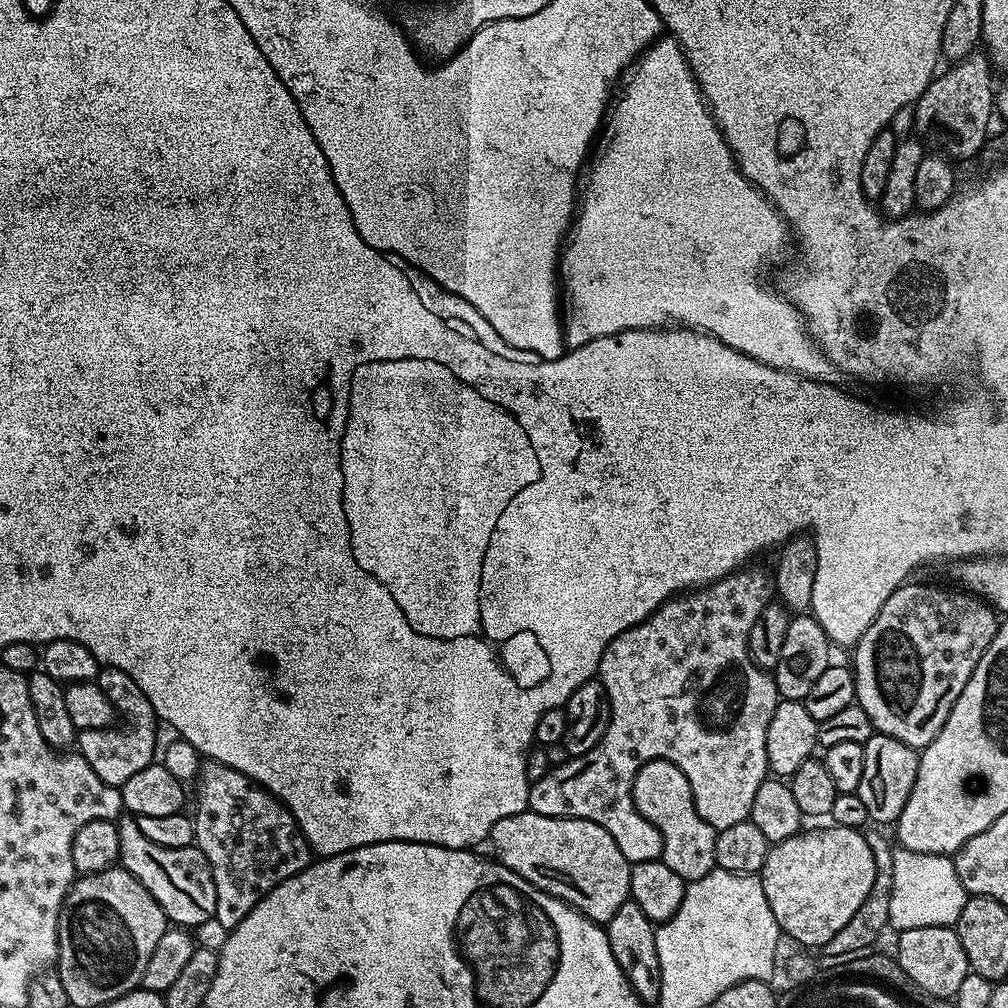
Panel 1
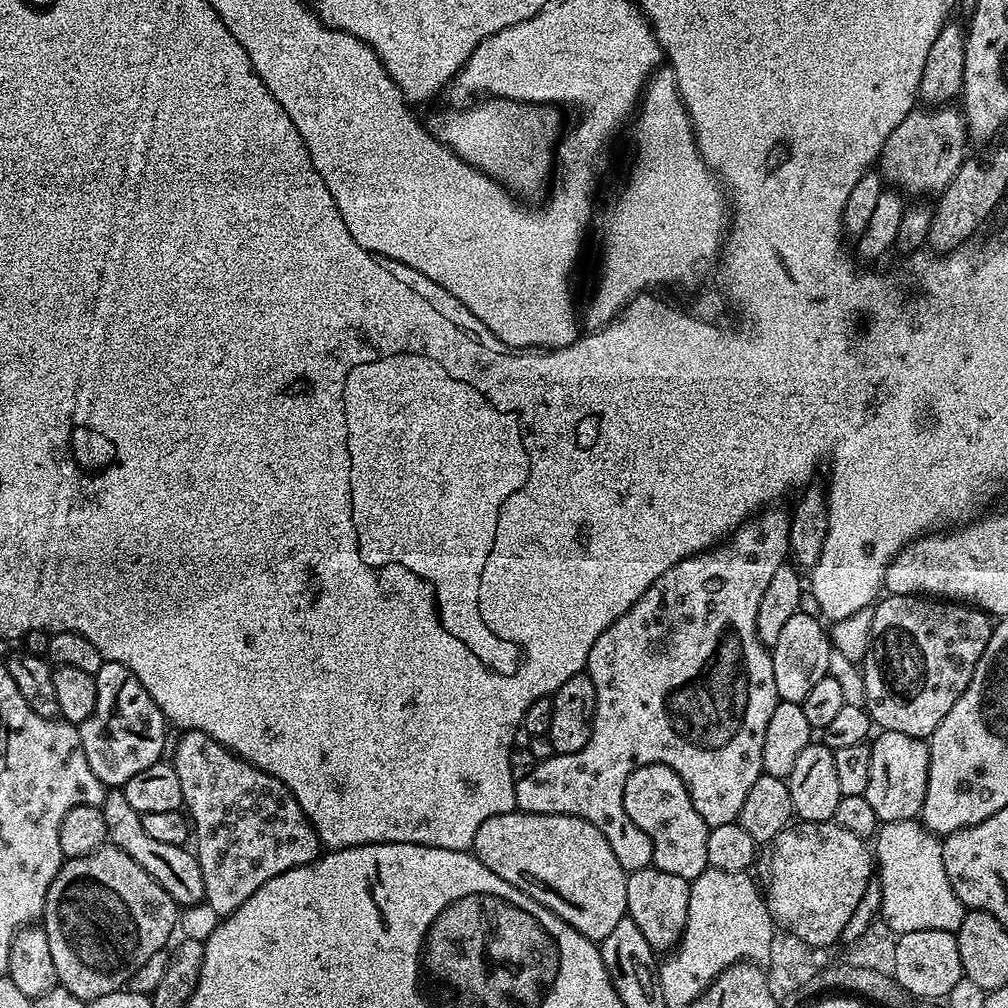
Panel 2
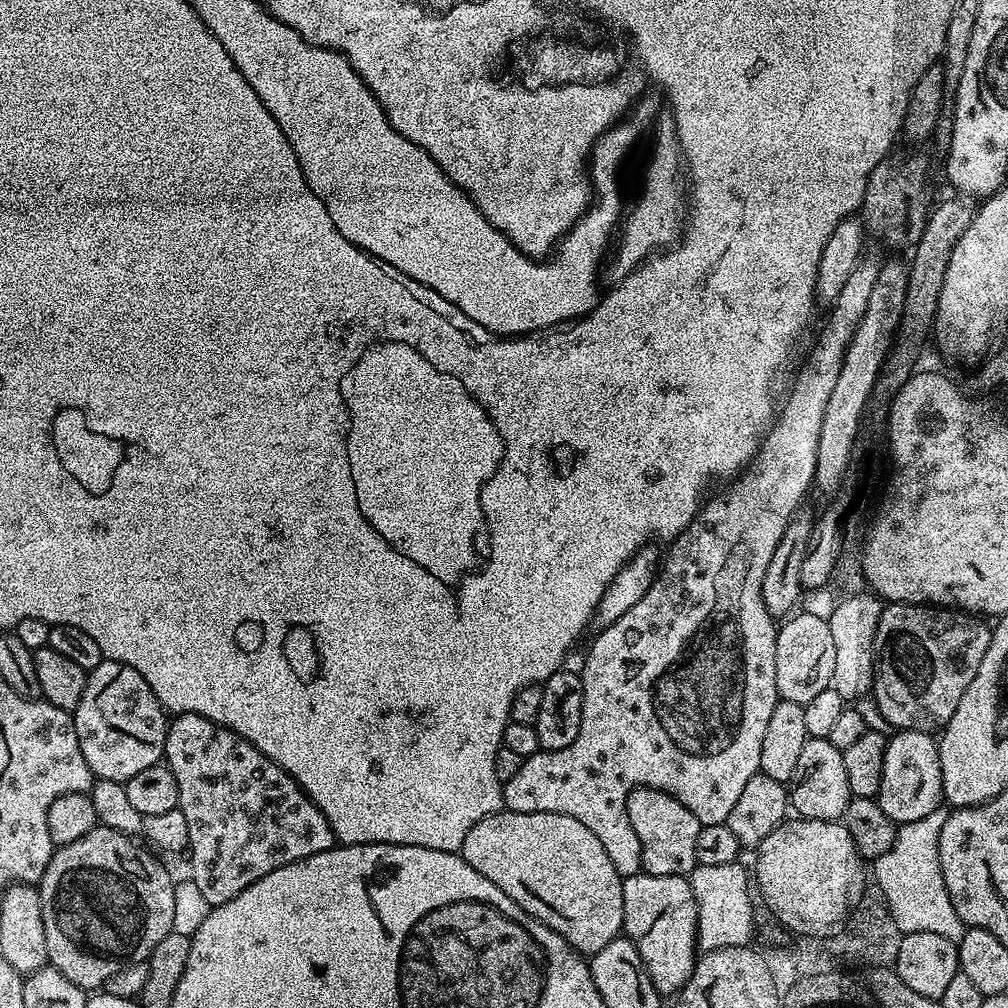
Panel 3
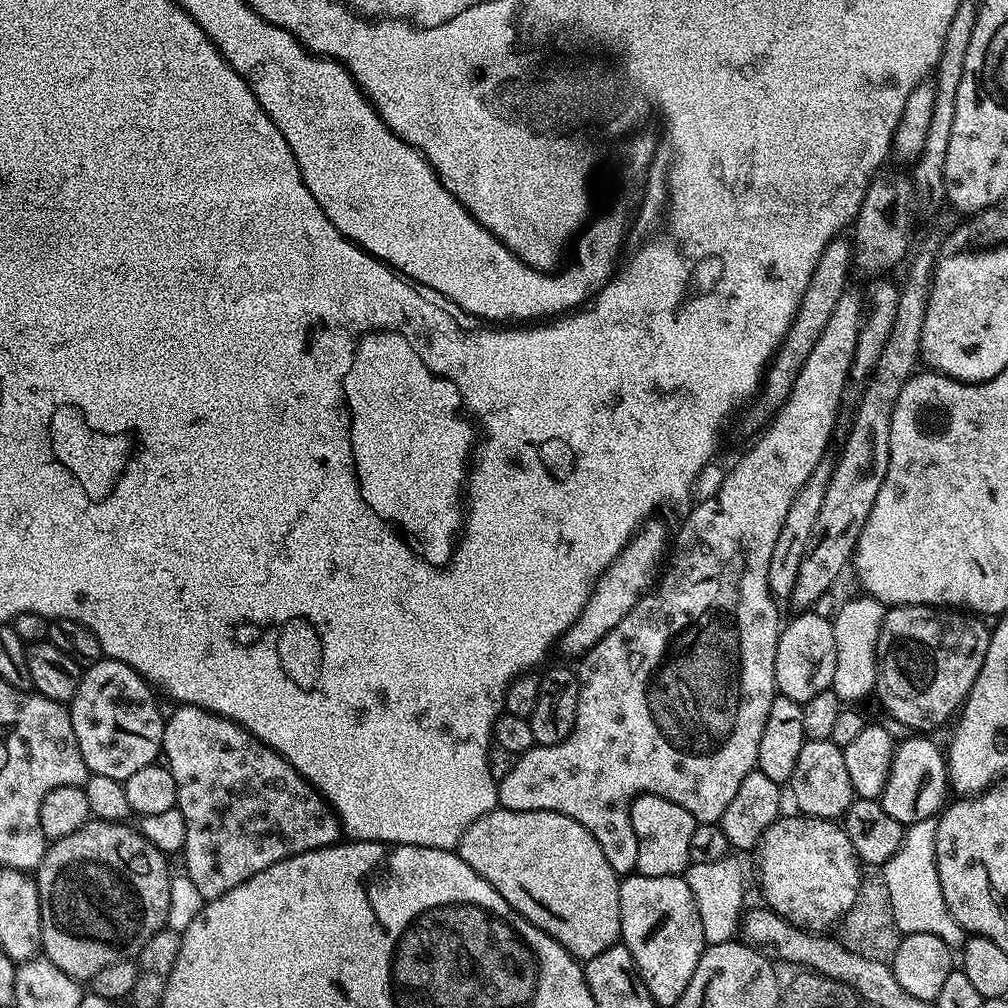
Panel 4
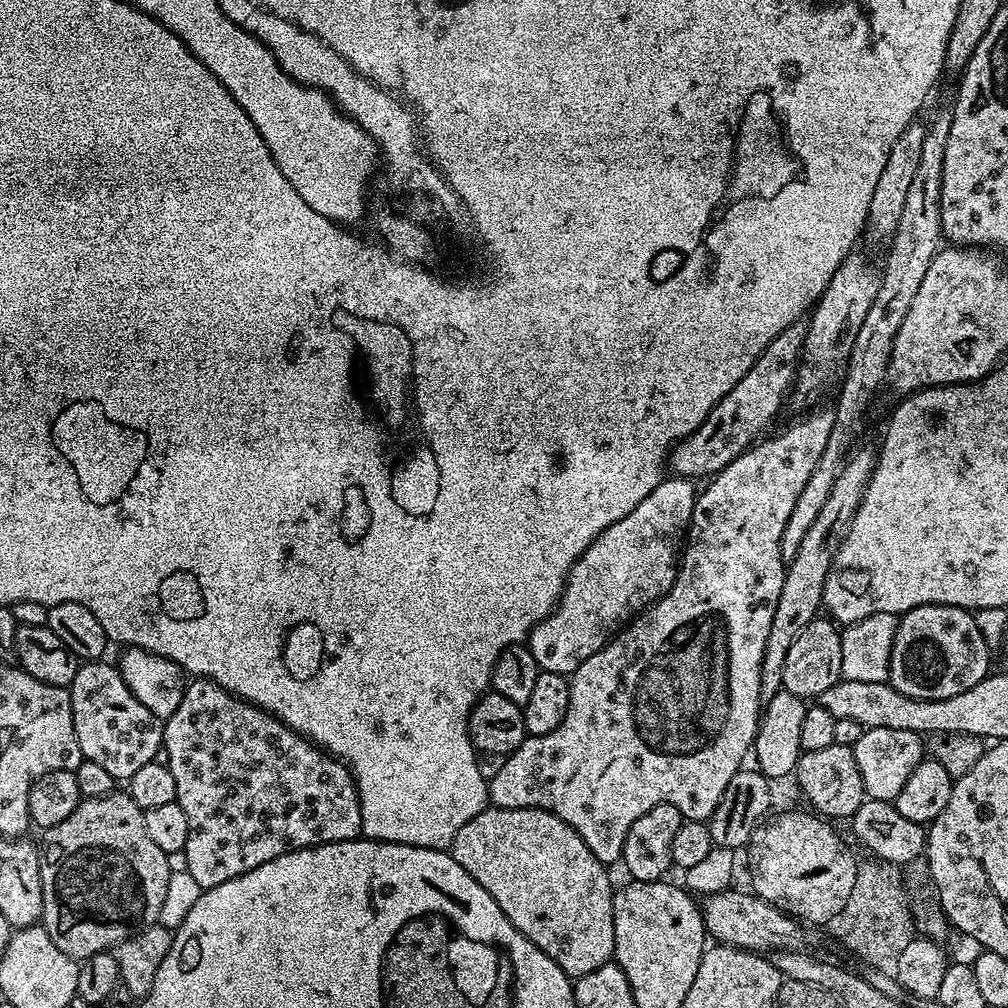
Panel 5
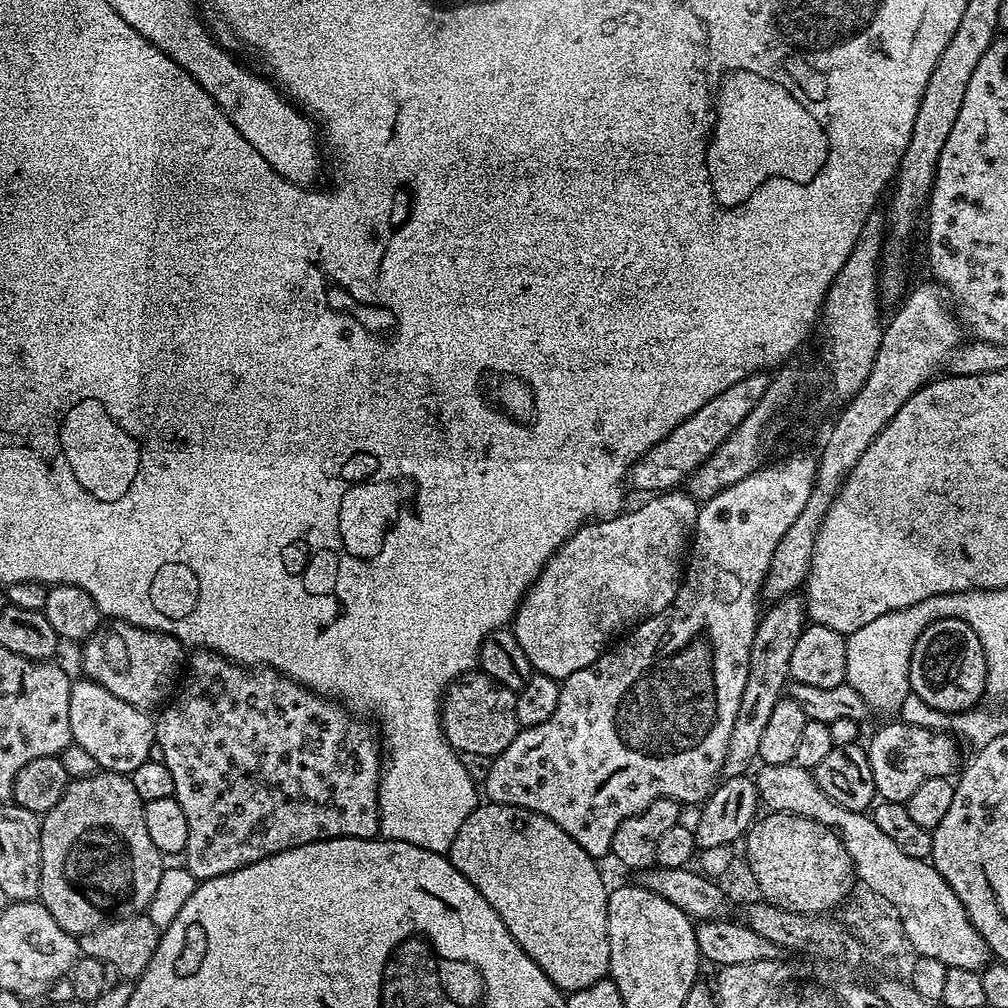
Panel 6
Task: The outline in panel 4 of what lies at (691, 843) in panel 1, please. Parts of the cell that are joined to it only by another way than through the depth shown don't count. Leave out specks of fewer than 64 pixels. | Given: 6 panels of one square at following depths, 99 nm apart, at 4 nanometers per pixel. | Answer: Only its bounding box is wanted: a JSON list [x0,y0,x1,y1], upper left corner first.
[630,792,696,876]

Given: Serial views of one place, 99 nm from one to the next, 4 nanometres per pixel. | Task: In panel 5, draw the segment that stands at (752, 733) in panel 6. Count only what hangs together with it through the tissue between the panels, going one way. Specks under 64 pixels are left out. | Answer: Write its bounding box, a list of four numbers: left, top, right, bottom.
[759,447,878,700]

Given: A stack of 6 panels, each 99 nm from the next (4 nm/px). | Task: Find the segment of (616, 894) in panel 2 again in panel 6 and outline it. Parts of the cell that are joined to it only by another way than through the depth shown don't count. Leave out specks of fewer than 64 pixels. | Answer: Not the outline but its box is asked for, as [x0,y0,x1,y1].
[446,803,610,992]

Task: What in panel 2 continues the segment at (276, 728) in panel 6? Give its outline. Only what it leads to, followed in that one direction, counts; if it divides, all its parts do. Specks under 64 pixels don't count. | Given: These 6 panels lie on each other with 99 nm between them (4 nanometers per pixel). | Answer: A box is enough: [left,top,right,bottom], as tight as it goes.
[170,730,322,918]

